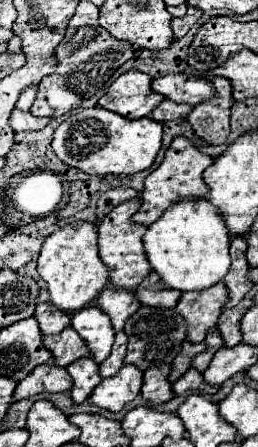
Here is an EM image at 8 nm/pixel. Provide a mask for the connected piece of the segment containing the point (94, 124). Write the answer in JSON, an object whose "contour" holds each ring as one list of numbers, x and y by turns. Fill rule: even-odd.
{"contour":[[102,107,72,113,54,131,52,149,60,161,90,175,134,175,148,169,162,147,162,125,150,117,126,119]]}

